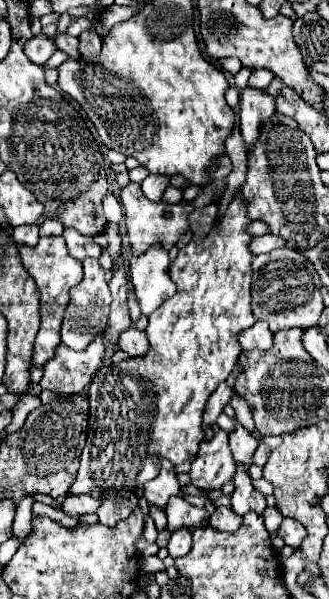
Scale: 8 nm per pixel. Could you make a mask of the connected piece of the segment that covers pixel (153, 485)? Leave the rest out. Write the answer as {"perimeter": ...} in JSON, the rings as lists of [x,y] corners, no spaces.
{"perimeter":[[[161,470],[157,478],[149,480],[145,486],[145,500],[157,508],[165,508],[169,498],[171,496],[181,496],[185,498],[189,504],[193,506],[199,506],[203,508],[205,506],[205,498],[199,498],[199,496],[189,496],[181,490],[181,484],[177,482],[177,474],[171,472],[171,470]]]}

